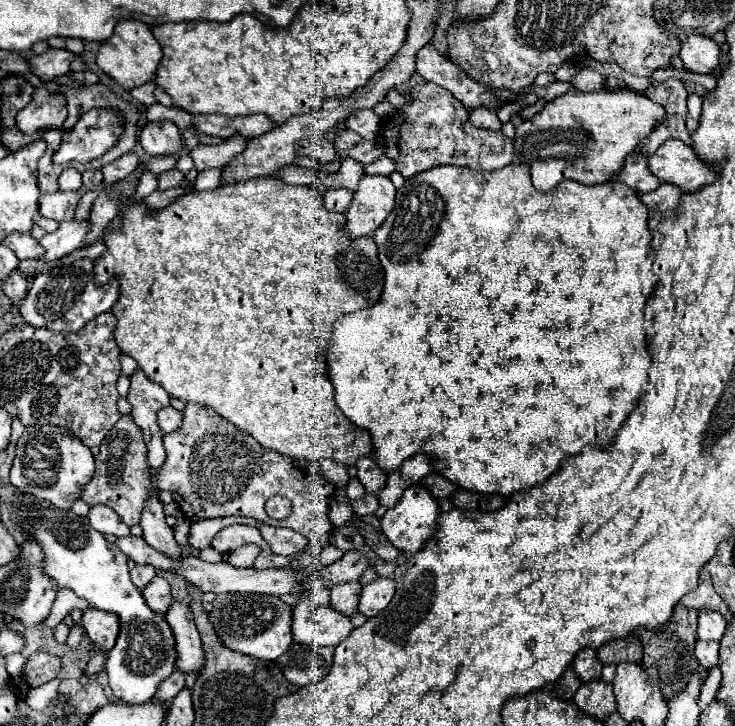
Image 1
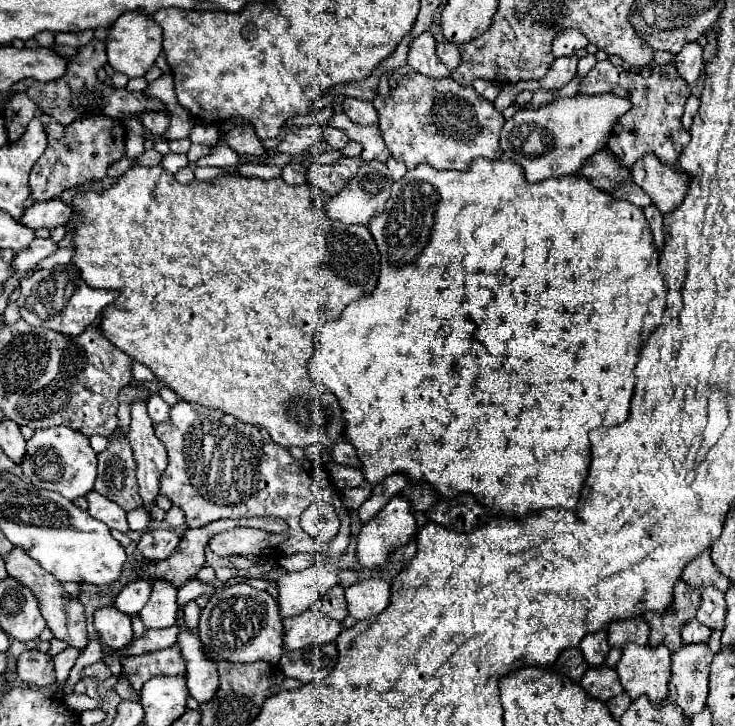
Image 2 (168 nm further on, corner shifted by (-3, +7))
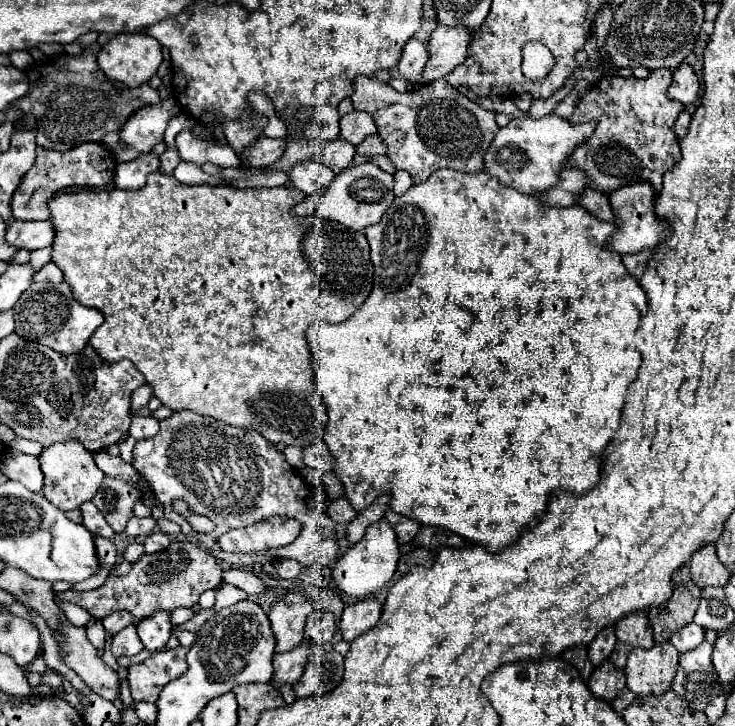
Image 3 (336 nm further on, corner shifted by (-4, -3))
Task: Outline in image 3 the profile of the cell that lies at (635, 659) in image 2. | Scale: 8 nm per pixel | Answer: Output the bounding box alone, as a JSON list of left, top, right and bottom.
[624,643,680,697]

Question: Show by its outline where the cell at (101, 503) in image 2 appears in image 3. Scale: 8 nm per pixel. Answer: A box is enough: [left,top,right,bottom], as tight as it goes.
[80,501,116,539]

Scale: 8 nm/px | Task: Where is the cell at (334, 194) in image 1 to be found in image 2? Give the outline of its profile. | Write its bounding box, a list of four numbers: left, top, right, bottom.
[307,157,361,197]

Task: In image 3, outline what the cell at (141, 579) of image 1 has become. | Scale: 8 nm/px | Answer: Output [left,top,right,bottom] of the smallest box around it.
[102,611,136,635]

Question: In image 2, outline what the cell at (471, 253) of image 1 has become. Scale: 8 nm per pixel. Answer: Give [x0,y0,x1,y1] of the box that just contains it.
[309,159,665,519]

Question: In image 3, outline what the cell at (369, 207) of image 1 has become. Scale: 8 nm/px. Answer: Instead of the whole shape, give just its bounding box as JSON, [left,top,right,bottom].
[292,163,394,231]

